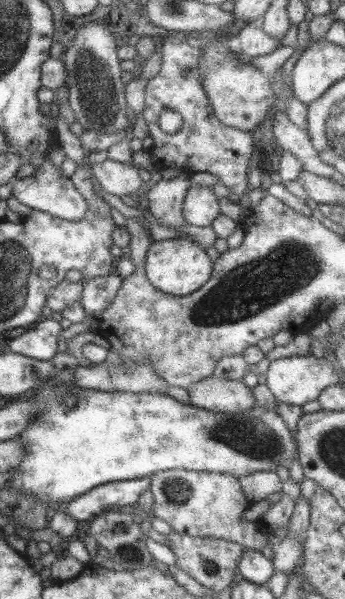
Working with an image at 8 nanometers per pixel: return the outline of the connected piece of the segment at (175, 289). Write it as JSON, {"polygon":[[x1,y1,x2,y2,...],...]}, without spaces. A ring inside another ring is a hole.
{"polygon":[[175,237,170,240,161,240,161,242,153,241,147,250,143,267,146,278,153,288,165,294,180,297,197,290,209,280,212,260,195,242,189,242,183,237]]}

